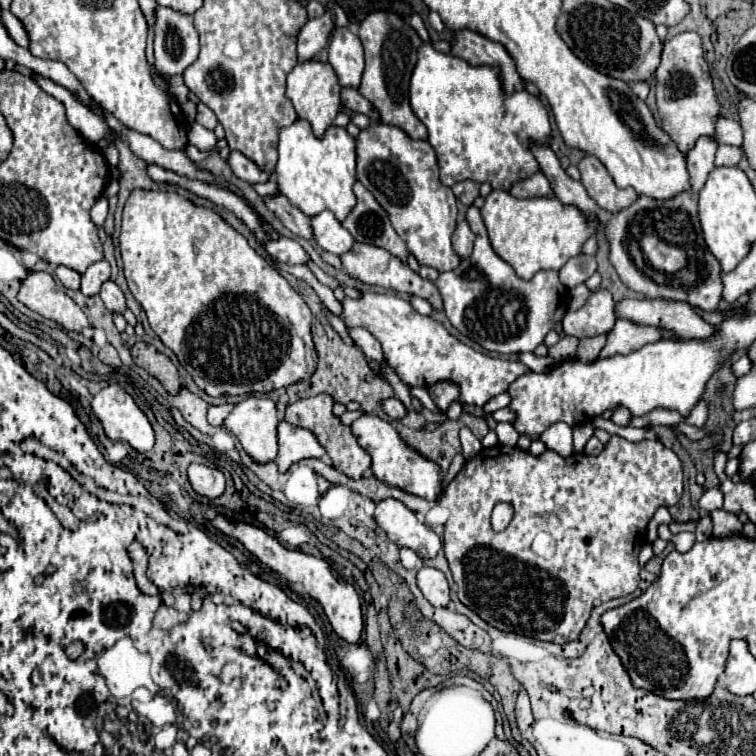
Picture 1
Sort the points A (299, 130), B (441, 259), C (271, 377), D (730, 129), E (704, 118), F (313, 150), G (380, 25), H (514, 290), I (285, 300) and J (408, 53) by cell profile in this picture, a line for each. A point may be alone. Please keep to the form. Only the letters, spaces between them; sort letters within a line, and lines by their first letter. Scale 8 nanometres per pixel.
A F
B
C I
D
E
G J
H

